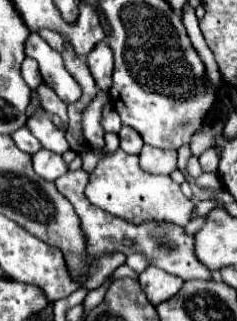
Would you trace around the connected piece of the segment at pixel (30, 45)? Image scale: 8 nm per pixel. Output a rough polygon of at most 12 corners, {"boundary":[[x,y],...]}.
{"boundary":[[37,33],[25,55],[39,63],[43,83],[65,103],[81,97],[61,55]]}

